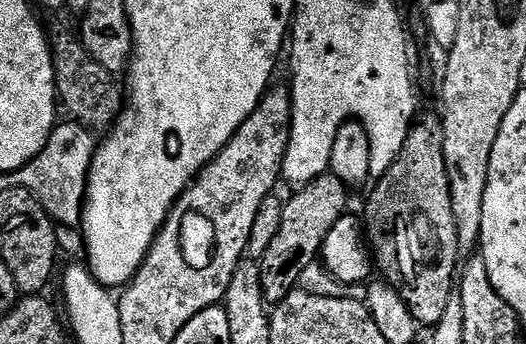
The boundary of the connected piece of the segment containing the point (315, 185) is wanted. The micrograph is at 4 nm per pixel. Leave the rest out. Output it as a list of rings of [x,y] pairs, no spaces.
[[[327,173],[312,180],[307,187],[295,190],[293,194],[294,196],[290,200],[287,198],[282,204],[284,218],[280,220],[280,233],[276,233],[272,245],[268,245],[268,253],[264,253],[264,257],[260,260],[262,288],[267,304],[270,305],[281,303],[291,291],[295,290],[296,285],[301,284],[304,269],[308,269],[308,265],[316,262],[322,250],[322,243],[328,237],[329,231],[340,221],[342,215],[347,214],[346,202],[349,201],[351,192],[344,181],[340,181],[336,176]]]

